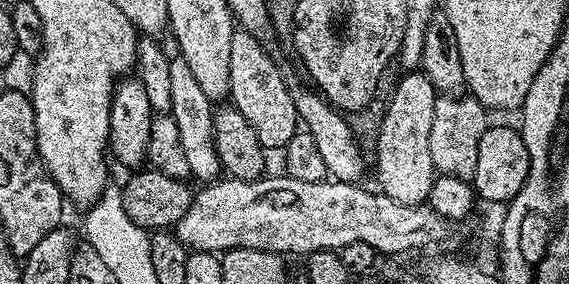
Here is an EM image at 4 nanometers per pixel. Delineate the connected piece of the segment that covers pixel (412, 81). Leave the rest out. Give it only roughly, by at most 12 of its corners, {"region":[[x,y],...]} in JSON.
{"region":[[409,71],[388,94],[380,192],[429,200],[436,87]]}

